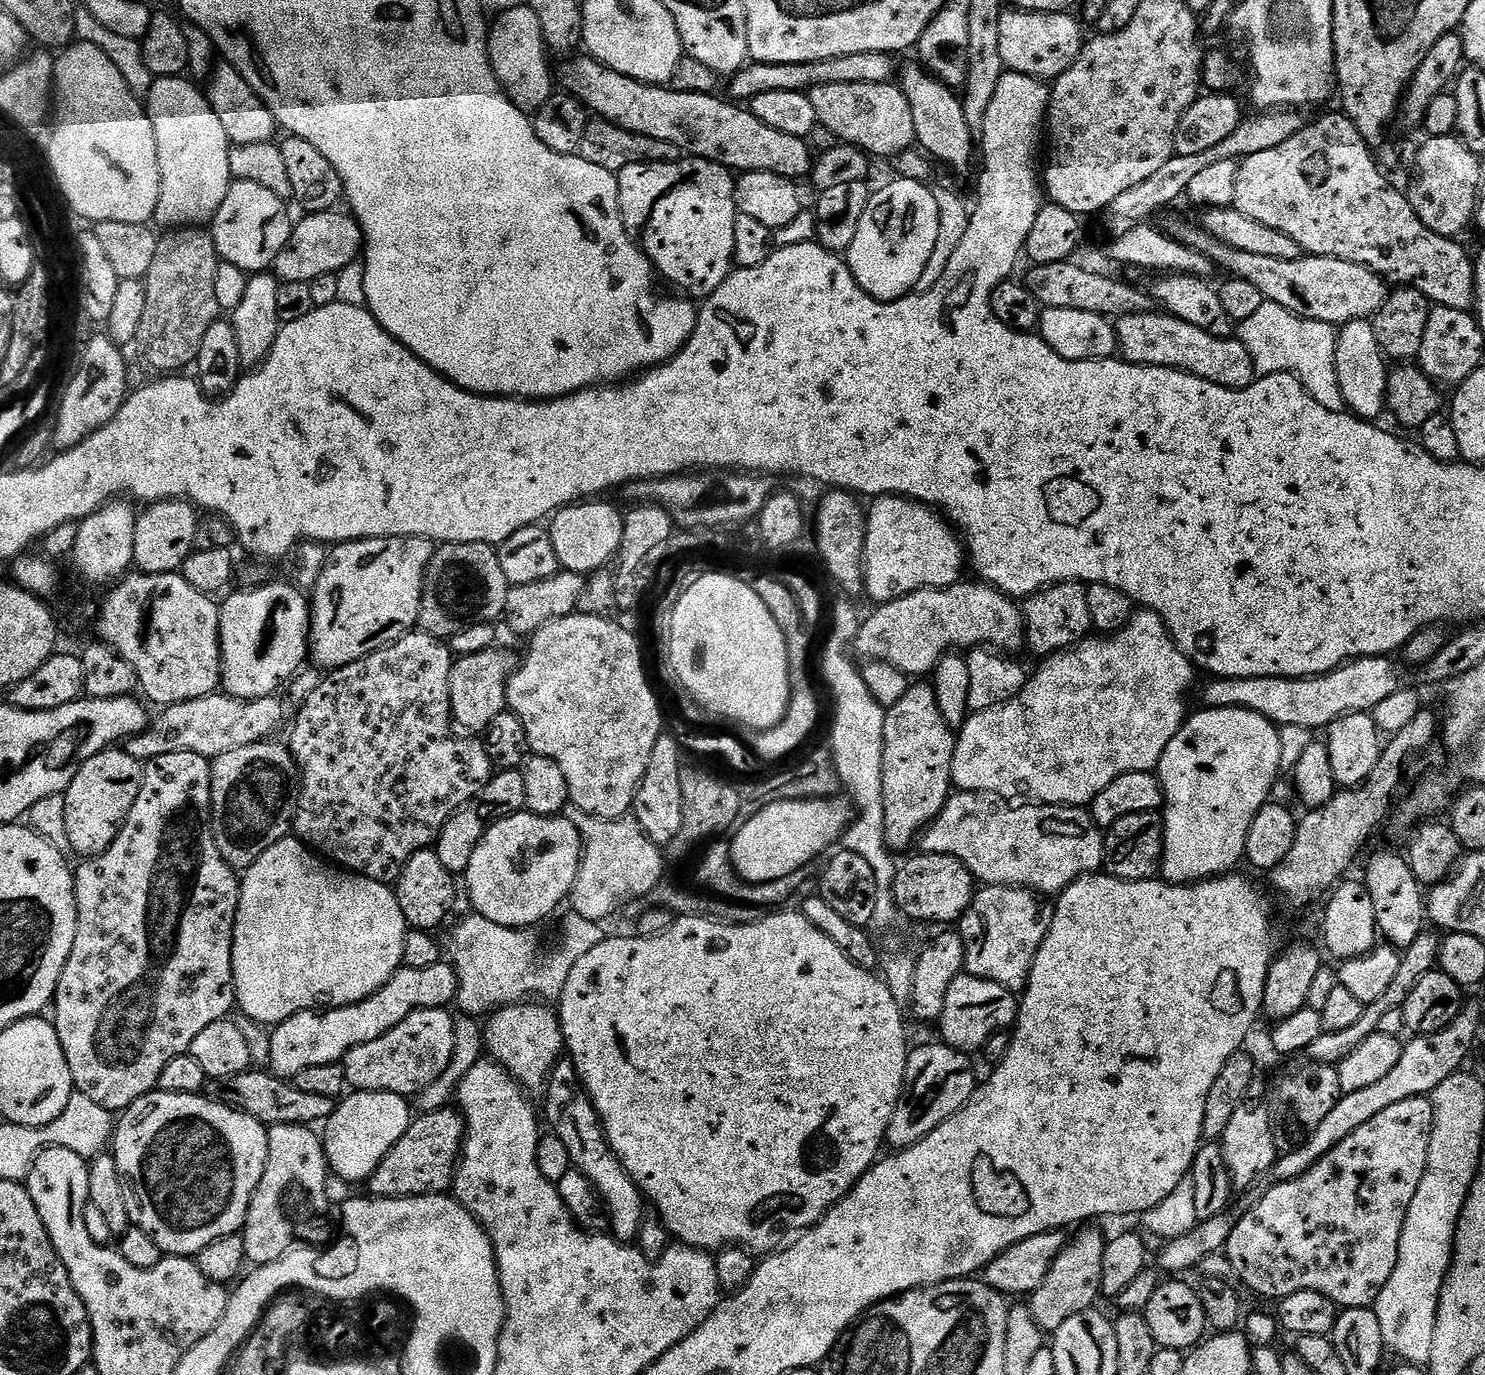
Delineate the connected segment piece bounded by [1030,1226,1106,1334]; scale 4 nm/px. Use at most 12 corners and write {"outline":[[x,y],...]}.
{"outline":[[1084,1226],[1030,1294],[1054,1334],[1101,1299],[1106,1236]]}

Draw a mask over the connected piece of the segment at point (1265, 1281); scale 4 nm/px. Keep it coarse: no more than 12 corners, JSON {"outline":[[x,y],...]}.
{"outline":[[1382,1110],[1233,1223],[1235,1279],[1372,1308],[1434,1110]]}

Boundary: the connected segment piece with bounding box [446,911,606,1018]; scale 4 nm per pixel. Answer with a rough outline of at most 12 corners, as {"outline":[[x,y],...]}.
{"outline":[[569,911],[556,948],[468,914],[446,944],[455,1007],[559,997],[605,925]]}

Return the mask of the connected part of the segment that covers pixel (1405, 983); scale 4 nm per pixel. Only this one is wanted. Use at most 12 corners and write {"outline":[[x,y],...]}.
{"outline":[[1425,930],[1403,949],[1398,974],[1347,1030],[1324,1031],[1307,1059],[1339,1065],[1403,1008],[1437,967],[1441,937]]}

